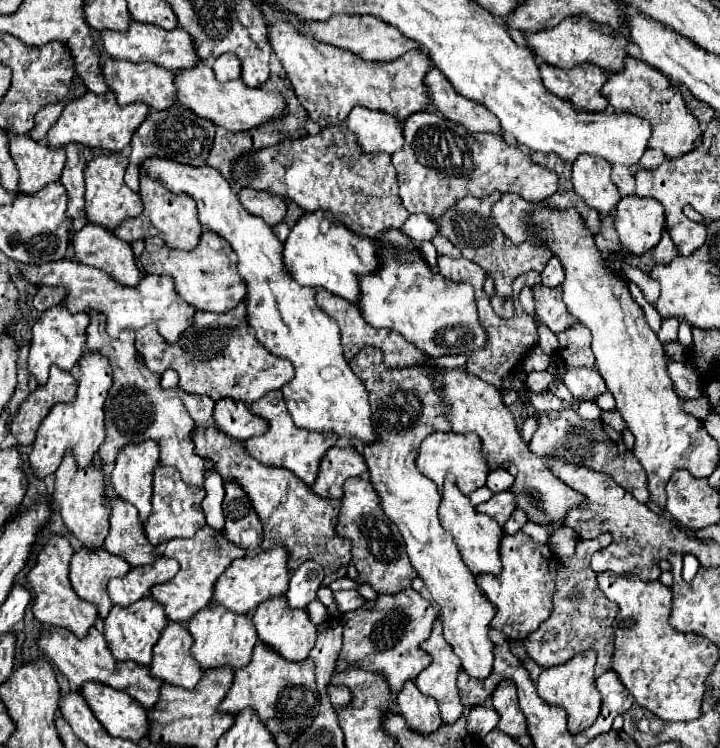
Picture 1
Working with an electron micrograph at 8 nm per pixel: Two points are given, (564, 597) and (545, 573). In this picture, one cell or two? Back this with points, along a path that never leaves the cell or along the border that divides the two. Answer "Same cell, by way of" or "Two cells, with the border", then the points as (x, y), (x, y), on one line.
Two cells, with the border (523, 641), (528, 639), (529, 635), (535, 633), (541, 626), (541, 623), (544, 623), (552, 615), (554, 607), (553, 595), (556, 591), (557, 559)

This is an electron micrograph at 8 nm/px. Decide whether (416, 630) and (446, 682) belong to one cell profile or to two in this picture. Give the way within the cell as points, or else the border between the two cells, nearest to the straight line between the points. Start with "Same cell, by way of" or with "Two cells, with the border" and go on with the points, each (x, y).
Two cells, with the border (414, 681), (417, 675), (431, 663), (431, 658), (420, 646), (423, 641), (429, 638), (433, 623), (439, 614)

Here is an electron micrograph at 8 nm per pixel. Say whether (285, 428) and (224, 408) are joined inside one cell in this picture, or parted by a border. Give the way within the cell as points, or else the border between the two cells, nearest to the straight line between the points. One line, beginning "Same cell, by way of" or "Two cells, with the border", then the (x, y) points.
Two cells, with the border (242, 442), (251, 437), (261, 436), (265, 433), (266, 428), (268, 428), (267, 422), (264, 419), (251, 413), (248, 404)

